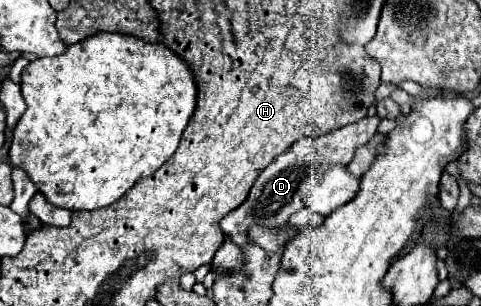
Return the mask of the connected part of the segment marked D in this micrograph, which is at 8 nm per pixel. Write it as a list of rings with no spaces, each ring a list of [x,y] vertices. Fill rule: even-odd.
[[[363,117],[357,123],[349,123],[345,127],[339,127],[337,131],[325,133],[321,137],[307,137],[301,139],[297,143],[291,145],[289,151],[285,151],[283,155],[279,155],[271,165],[267,165],[261,175],[257,177],[255,185],[251,187],[249,197],[245,199],[243,205],[239,205],[235,211],[231,211],[231,215],[227,215],[221,221],[221,229],[233,239],[235,245],[243,245],[247,241],[247,229],[253,225],[263,225],[263,227],[277,227],[287,223],[287,219],[299,211],[305,205],[305,179],[321,167],[327,169],[331,165],[347,165],[353,159],[353,153],[357,147],[369,143],[369,139],[377,133],[377,125],[379,125],[379,117]]]

